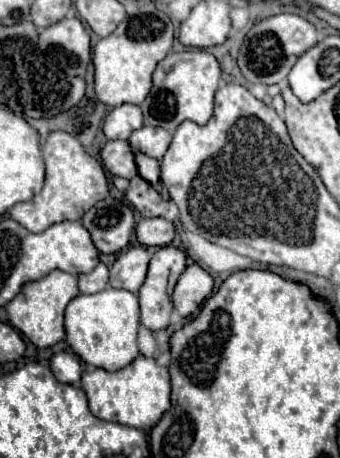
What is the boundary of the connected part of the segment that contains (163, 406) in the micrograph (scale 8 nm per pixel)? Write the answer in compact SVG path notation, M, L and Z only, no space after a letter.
M138 356L126 368L118 372L106 372L96 368L82 374L82 390L88 396L88 404L94 416L108 422L126 424L138 430L148 432L162 414L170 408L170 376L168 368L158 366L154 358Z

